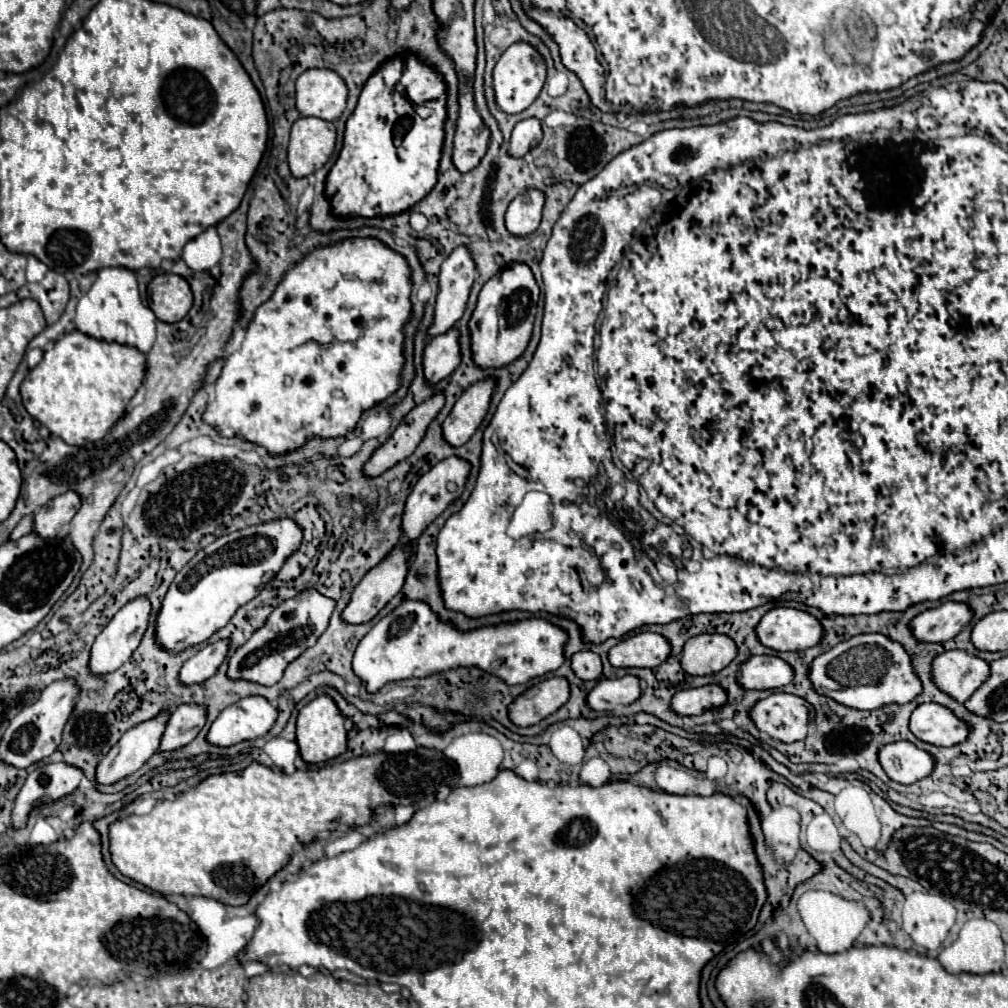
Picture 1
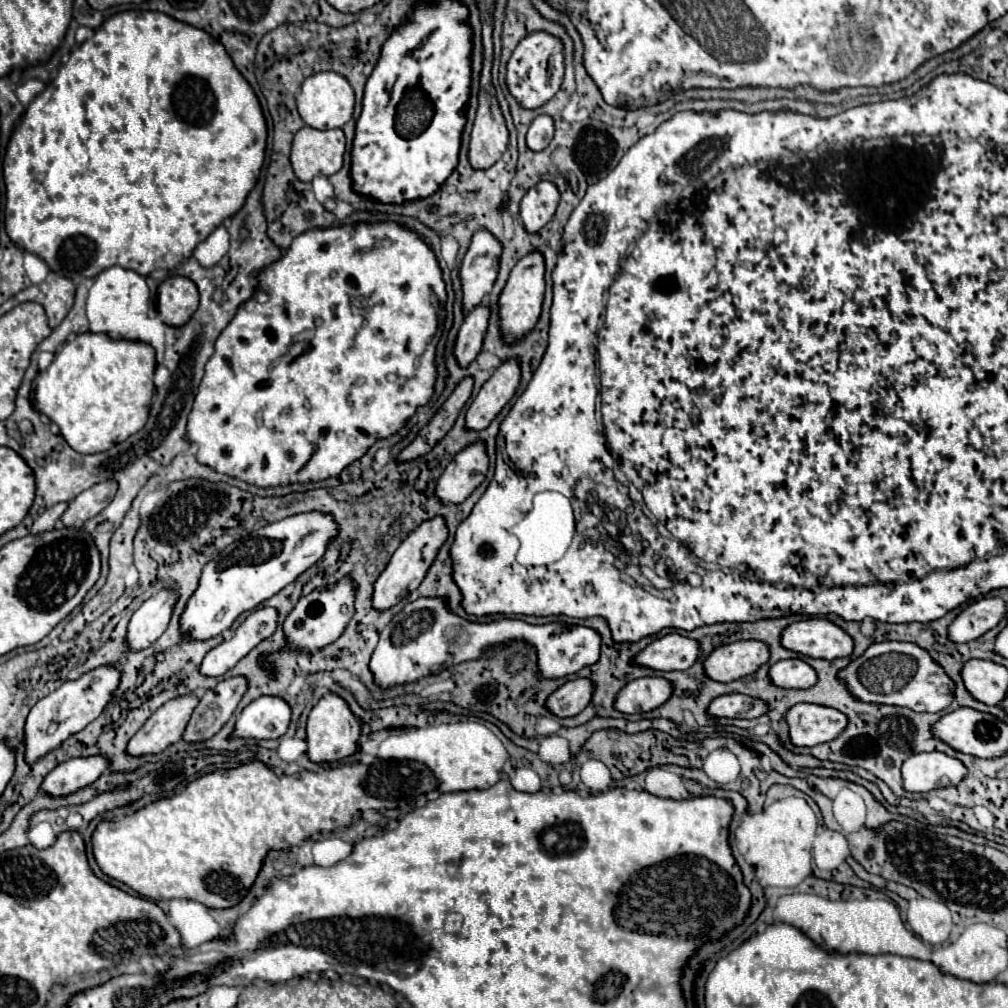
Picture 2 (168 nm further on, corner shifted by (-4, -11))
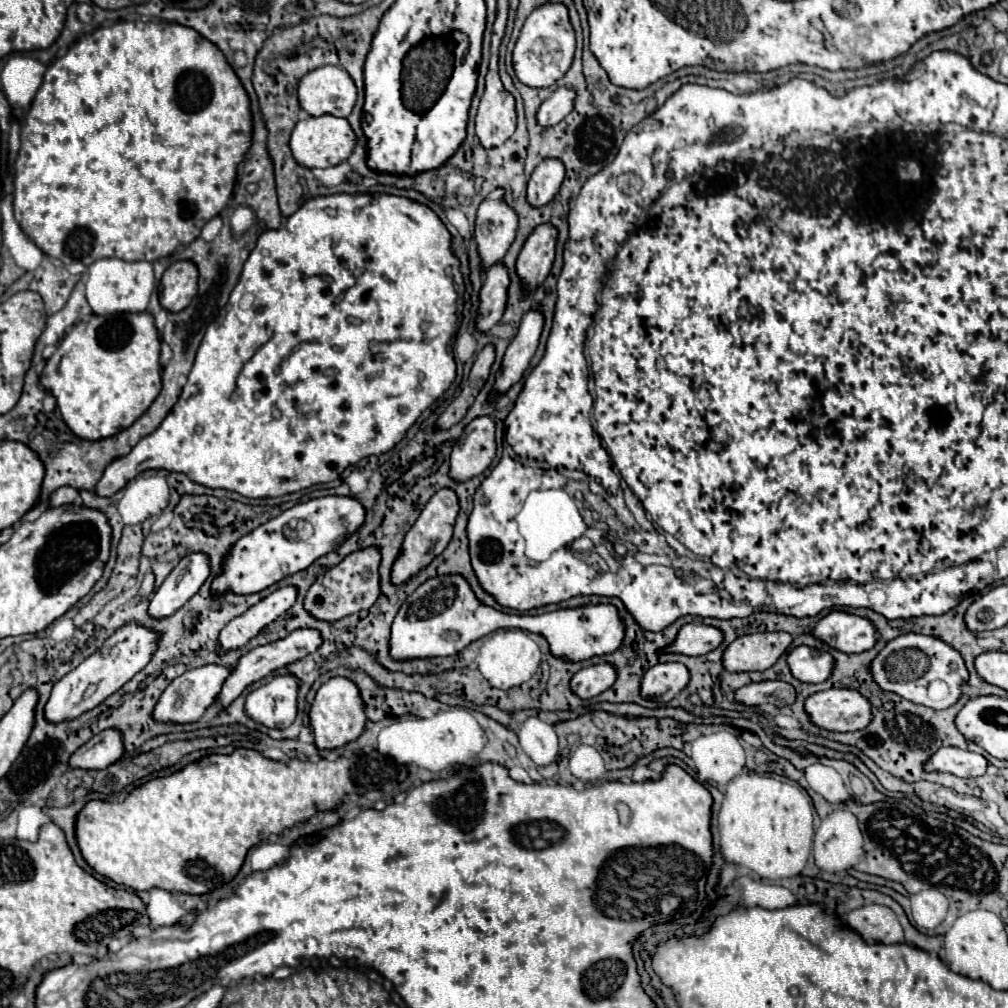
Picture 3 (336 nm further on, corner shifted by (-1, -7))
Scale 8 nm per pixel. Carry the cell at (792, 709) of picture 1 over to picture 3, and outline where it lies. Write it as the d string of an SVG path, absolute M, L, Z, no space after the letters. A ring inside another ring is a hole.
M852 689L814 693L804 701L804 709L816 727L832 733L864 729L872 719L870 701Z

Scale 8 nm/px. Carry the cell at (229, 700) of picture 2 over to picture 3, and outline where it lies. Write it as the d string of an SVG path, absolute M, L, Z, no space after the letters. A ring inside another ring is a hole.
M296 629L296 631L292 631L290 635L286 635L284 639L278 639L278 641L274 641L274 643L268 643L268 645L262 645L262 647L256 647L256 649L250 649L250 651L248 651L246 655L242 655L240 661L234 665L234 669L232 669L232 673L228 675L228 679L224 681L224 685L222 685L222 689L220 689L220 693L218 693L218 701L214 701L212 709L214 709L214 711L226 709L236 697L240 697L240 693L242 693L248 685L264 679L266 675L270 675L272 671L276 671L276 669L280 669L280 667L286 667L286 665L290 665L290 663L294 663L294 661L298 661L298 659L304 659L306 655L314 653L320 643L322 643L322 637L320 637L318 631L312 631L312 629Z

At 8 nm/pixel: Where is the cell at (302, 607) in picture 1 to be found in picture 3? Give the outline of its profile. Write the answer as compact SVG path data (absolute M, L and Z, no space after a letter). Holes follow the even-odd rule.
M374 547L360 549L356 553L350 553L342 563L336 567L328 569L324 575L320 575L314 585L308 589L304 597L304 609L310 613L310 617L318 621L340 621L350 613L368 609L374 605L376 597L380 595L378 589L378 563L380 563L380 553Z

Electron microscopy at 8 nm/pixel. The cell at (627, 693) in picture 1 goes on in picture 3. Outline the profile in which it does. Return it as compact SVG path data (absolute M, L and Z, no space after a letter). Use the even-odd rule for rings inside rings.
M660 663L650 667L642 677L642 697L654 699L658 703L672 701L686 685L690 677L684 665L680 663Z

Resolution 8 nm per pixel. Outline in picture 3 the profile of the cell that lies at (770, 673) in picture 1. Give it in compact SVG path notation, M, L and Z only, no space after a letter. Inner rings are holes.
M808 647L792 649L786 657L786 663L790 665L790 673L802 683L822 683L832 671L830 653Z

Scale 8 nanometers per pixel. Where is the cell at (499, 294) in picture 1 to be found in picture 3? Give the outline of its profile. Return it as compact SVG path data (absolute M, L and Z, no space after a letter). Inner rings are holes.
M544 223L530 233L516 261L516 273L524 291L534 291L544 283L554 261L554 247L556 229L550 223Z

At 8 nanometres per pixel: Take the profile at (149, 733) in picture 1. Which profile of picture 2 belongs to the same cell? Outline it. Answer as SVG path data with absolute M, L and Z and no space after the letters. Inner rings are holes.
M195 691L163 703L129 741L129 753L161 753L171 743L177 743L183 737L197 703L199 697Z

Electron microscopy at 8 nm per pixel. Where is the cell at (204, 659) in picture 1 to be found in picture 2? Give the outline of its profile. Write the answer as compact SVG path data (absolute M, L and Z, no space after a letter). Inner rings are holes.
M259 607L247 619L237 627L237 631L225 639L221 645L211 649L203 663L201 673L209 677L225 675L231 667L237 665L255 645L261 643L261 639L267 639L277 629L277 609L273 607Z

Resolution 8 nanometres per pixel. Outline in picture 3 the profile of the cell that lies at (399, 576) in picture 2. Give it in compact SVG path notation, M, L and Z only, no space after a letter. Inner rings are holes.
M440 489L422 509L420 517L416 519L416 523L410 527L410 531L404 537L402 549L392 565L392 573L390 579L394 581L394 585L404 585L408 583L414 575L418 575L422 569L426 569L430 565L430 561L434 561L434 557L438 553L442 553L452 537L452 529L454 529L454 519L458 515L460 507L458 507L458 499L454 495L454 491L450 489Z

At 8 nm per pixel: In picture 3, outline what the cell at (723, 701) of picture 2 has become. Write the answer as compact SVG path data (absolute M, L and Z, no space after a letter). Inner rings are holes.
M760 681L760 683L750 683L746 687L740 687L734 693L734 701L756 707L764 703L772 703L776 707L786 707L792 705L796 699L796 691L782 681Z

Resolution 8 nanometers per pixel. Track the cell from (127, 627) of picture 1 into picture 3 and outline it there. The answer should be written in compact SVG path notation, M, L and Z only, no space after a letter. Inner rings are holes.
M202 553L186 555L164 579L164 583L154 591L148 605L148 615L152 619L170 617L170 613L178 611L200 589L208 575L210 563L206 555Z

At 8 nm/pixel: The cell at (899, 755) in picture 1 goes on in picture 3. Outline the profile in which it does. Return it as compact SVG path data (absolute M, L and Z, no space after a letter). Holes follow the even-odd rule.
M942 747L938 749L930 761L926 761L924 769L928 773L932 771L944 771L952 773L956 777L978 777L984 775L988 767L988 761L972 751L964 751L958 747Z

